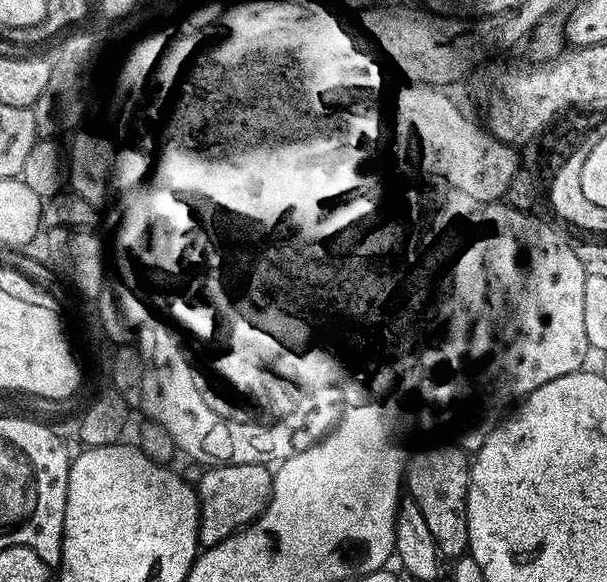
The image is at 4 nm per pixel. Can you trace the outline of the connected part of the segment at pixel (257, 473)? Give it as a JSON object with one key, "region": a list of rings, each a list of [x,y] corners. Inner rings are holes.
{"region":[[[220,464],[206,469],[197,483],[199,543],[212,548],[240,528],[252,524],[271,501],[272,469],[265,464]]]}

